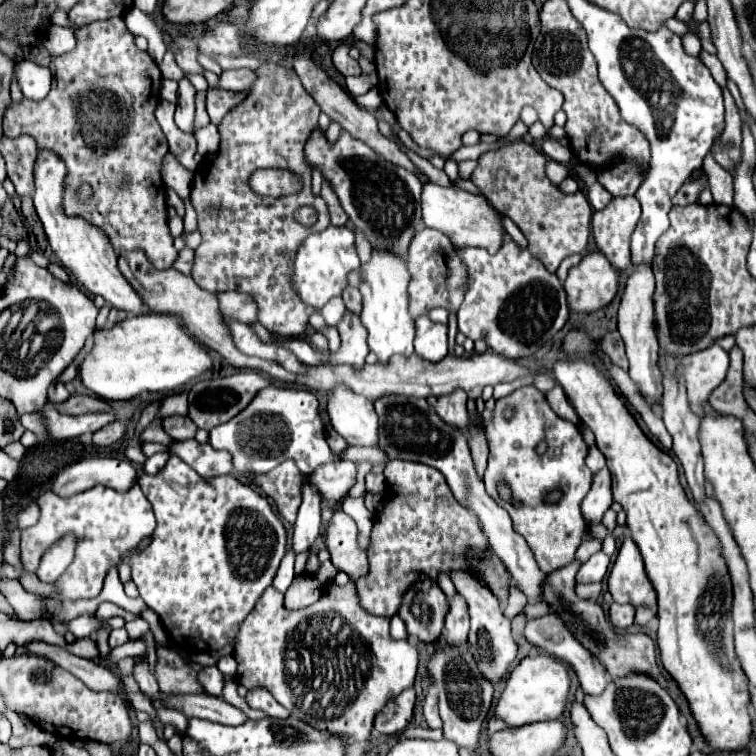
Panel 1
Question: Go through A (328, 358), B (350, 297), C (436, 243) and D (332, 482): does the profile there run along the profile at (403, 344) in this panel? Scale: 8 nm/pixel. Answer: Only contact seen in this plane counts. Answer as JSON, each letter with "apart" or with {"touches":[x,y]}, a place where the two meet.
{"A":{"touches":[366,332]},"B":{"touches":[362,300]},"C":{"touches":[408,291]},"D":"apart"}

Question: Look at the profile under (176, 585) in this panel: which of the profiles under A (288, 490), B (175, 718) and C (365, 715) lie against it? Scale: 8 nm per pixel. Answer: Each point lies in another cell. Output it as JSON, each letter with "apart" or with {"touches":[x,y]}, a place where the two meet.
{"A":{"touches":[272,505]},"B":"apart","C":{"touches":[248,614]}}

